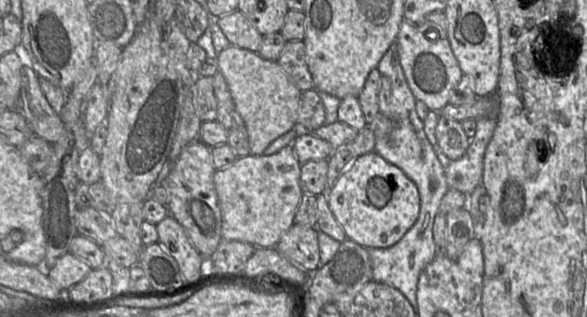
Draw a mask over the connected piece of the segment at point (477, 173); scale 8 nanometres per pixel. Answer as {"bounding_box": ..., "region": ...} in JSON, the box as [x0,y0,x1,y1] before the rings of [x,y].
{"bounding_box":[444,118,496,196],"region":[[[481,118],[476,122],[476,134],[470,139],[466,153],[444,167],[449,189],[466,196],[482,186],[484,155],[496,126],[496,121],[490,118]]]}

